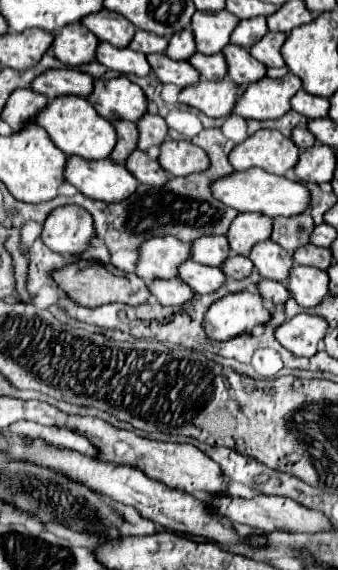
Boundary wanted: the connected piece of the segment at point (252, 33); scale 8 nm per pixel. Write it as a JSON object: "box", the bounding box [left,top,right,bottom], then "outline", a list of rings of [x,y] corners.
{"box":[231,16,267,48],"outline":[[[257,16],[257,18],[249,18],[249,20],[241,20],[239,26],[233,30],[231,34],[231,44],[241,46],[241,48],[251,48],[255,42],[259,42],[267,32],[267,22],[265,18]]]}

